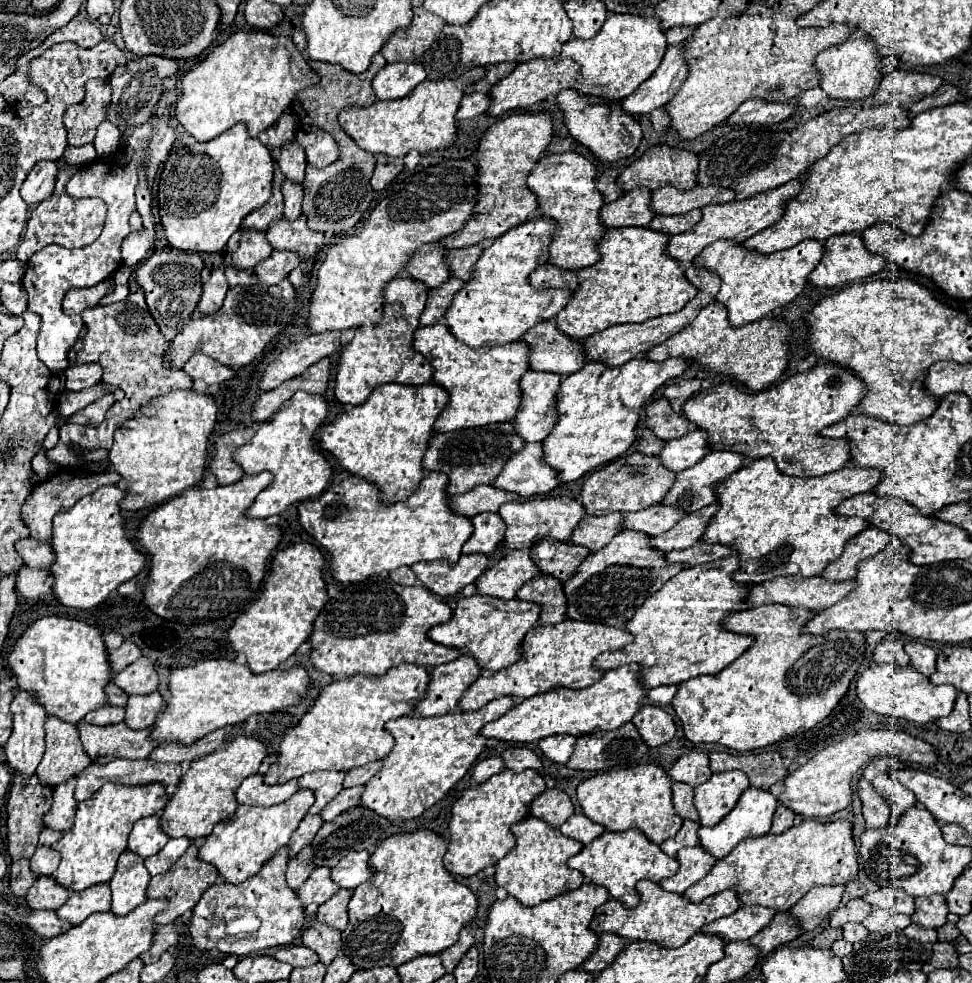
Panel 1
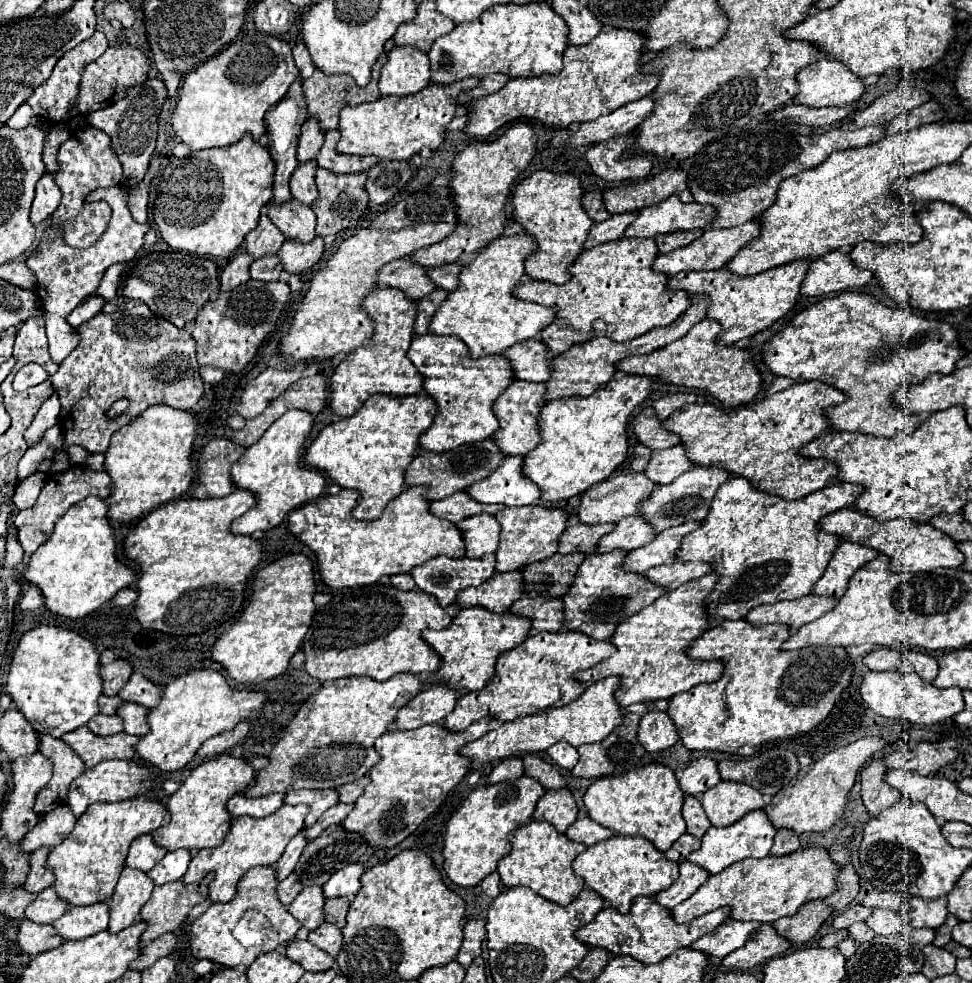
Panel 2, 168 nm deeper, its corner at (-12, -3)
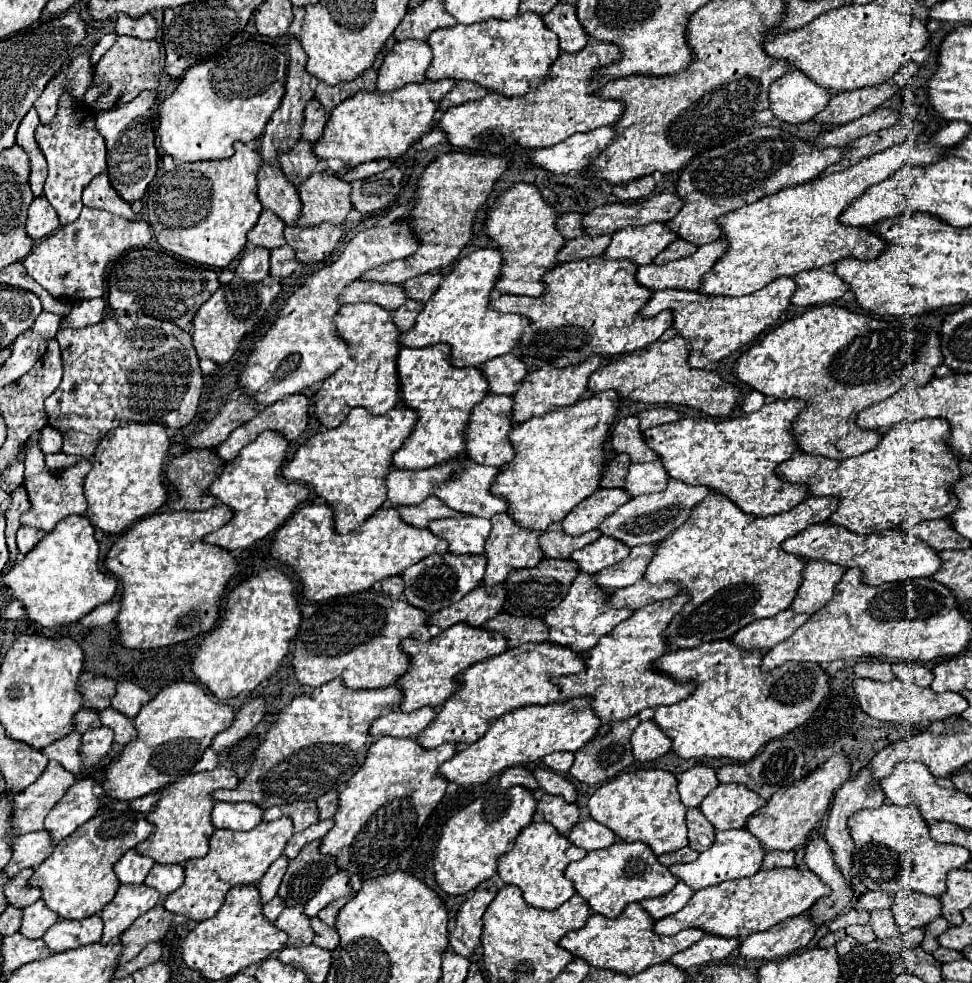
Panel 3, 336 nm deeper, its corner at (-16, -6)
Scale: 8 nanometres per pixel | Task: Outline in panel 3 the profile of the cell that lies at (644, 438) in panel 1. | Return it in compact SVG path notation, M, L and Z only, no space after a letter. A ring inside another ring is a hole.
M618 453L602 475L602 487L620 487L626 483L626 473L630 467L630 457L626 453Z

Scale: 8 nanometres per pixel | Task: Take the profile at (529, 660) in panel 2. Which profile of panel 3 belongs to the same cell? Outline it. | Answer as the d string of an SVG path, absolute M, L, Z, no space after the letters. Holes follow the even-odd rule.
M544 641L512 647L492 659L472 665L468 673L460 675L460 683L464 683L464 687L452 695L448 703L438 707L436 719L418 735L418 741L424 747L438 747L442 743L474 743L482 739L488 727L508 711L524 705L548 705L562 701L562 691L554 683L554 677L580 671L584 671L584 653L576 653L568 645Z

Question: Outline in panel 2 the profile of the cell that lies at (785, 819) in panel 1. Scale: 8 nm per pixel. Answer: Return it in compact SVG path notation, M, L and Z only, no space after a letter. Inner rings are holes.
M778 830L774 836L774 846L770 848L770 856L784 856L800 850L800 838L792 830Z

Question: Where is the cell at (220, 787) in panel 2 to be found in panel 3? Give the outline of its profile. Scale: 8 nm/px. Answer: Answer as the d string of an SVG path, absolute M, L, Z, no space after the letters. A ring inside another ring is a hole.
M212 769L212 771L200 771L190 773L182 781L178 781L170 791L162 795L156 809L146 815L150 823L156 825L156 831L136 845L136 851L140 851L146 857L152 857L156 863L184 863L194 857L204 857L210 847L210 837L216 831L212 825L212 807L214 797L212 793L216 789L236 789L240 779L236 777L236 771L232 769Z

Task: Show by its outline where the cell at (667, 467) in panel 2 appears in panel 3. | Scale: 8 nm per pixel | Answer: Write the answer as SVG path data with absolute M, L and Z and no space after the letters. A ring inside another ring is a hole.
M648 461L648 463L632 463L624 489L636 497L644 493L656 493L664 491L668 485L668 471L664 469L662 461Z

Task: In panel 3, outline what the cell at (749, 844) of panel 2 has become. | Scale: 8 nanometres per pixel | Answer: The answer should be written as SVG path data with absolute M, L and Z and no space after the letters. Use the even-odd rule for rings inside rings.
M746 827L742 829L730 829L730 831L718 831L716 833L716 841L712 843L712 847L704 853L700 853L700 857L692 863L676 863L670 867L670 871L684 883L688 883L694 891L710 887L710 885L718 885L722 881L728 879L740 879L740 877L748 877L752 873L756 873L762 867L762 859L764 859L764 847L760 843L758 837L754 837L750 831L746 831Z

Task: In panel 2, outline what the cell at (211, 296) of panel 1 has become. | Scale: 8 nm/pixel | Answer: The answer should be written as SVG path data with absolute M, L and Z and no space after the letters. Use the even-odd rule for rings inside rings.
M246 252L236 254L220 274L220 290L226 292L244 284L250 278L250 264L252 264L252 258L248 258Z

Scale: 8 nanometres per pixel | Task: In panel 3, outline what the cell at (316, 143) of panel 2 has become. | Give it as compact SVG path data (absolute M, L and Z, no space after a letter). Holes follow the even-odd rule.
M312 99L306 107L304 113L304 125L302 125L302 139L308 141L310 145L318 143L322 133L324 133L324 125L326 125L326 111L320 103L316 103L316 99Z

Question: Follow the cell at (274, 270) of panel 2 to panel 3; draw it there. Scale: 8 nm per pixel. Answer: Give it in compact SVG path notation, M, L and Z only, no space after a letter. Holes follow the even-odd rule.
M284 245L278 249L270 251L270 277L276 281L286 279L294 269L296 269L296 255L292 251L292 247Z

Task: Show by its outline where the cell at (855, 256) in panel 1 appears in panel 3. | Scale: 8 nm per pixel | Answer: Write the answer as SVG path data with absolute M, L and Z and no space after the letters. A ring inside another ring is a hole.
M826 269L802 271L794 279L798 289L792 295L792 303L800 307L826 305L830 301L840 299L850 289L848 283L844 283L834 271L826 271Z

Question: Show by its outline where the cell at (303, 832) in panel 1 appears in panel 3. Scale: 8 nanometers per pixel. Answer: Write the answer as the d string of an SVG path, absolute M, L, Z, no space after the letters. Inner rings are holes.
M280 857L280 859L276 859L272 865L270 865L270 869L266 871L266 875L260 879L260 883L258 883L258 889L260 889L260 897L262 897L262 903L268 903L276 893L278 893L278 887L280 887L280 883L282 883L282 877L284 877L284 873L286 873L286 869L288 869L288 857Z

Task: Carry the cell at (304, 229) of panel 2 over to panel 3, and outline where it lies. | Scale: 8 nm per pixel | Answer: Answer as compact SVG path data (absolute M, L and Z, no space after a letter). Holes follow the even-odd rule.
M264 163L258 173L258 199L264 209L278 215L288 227L300 219L300 197L296 187L286 179L280 167Z

